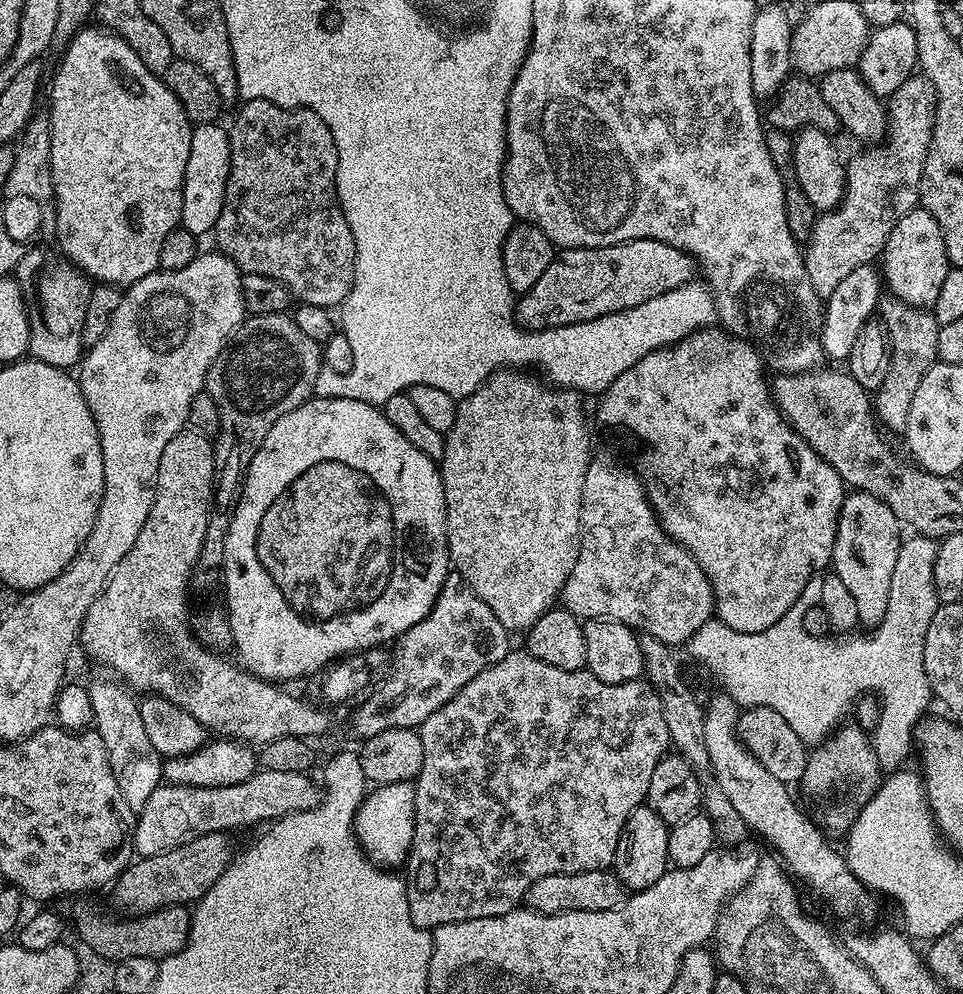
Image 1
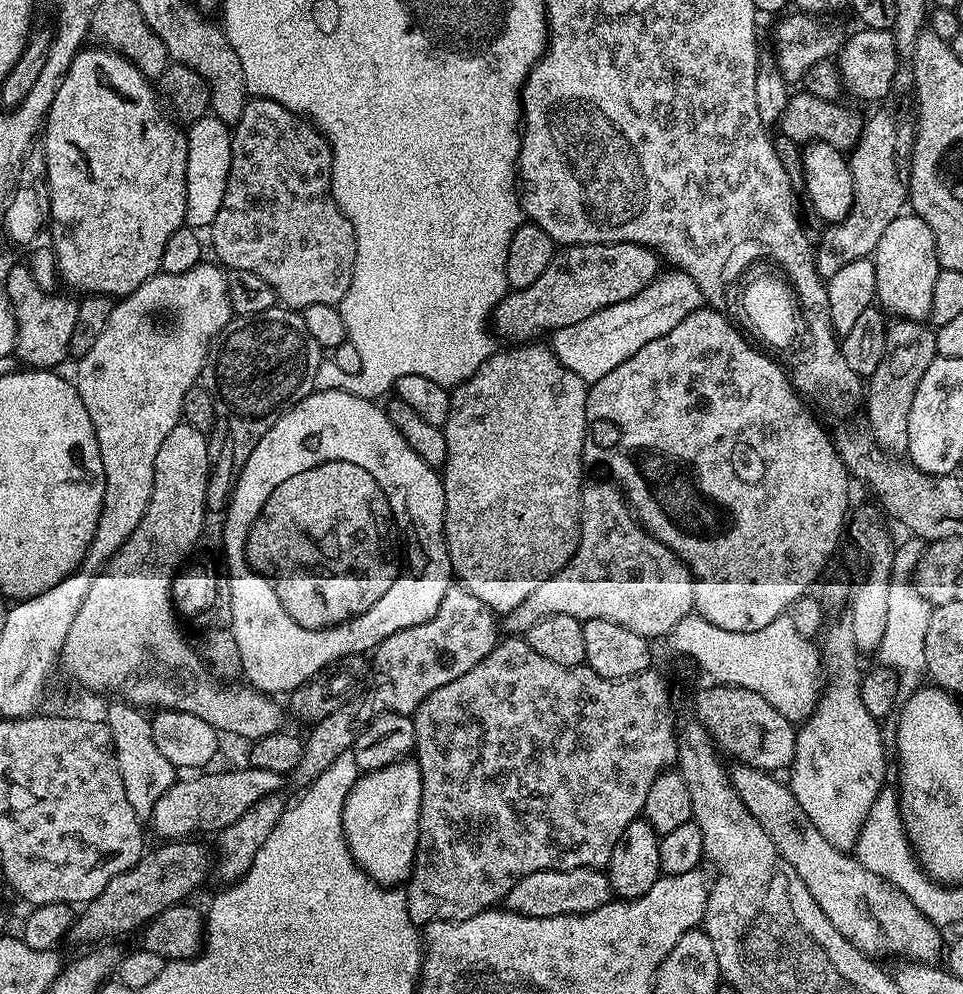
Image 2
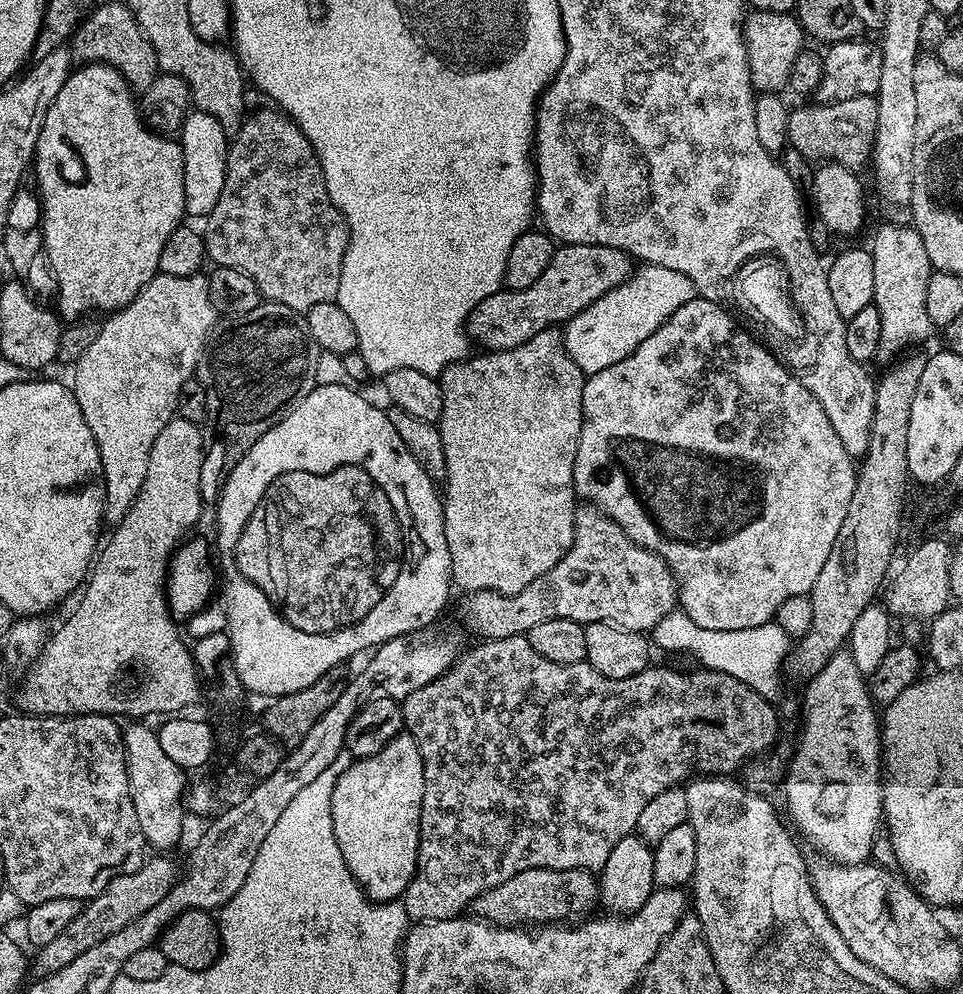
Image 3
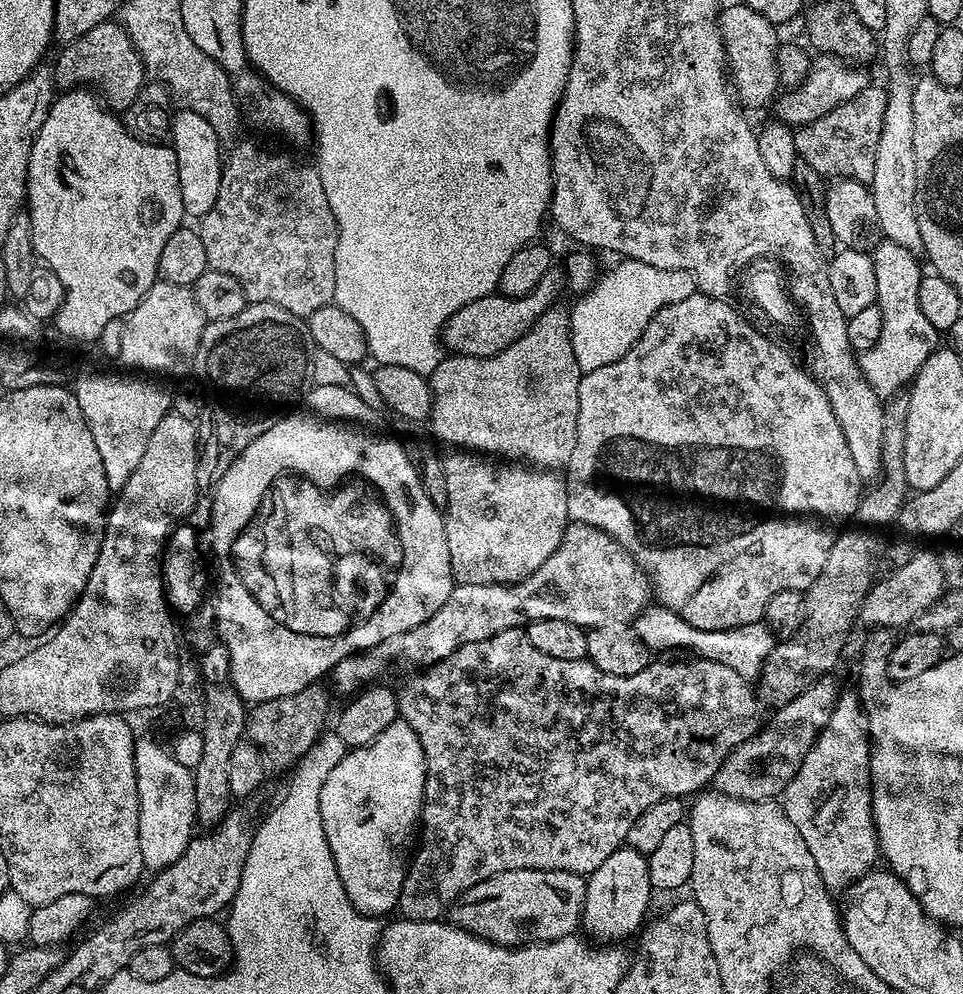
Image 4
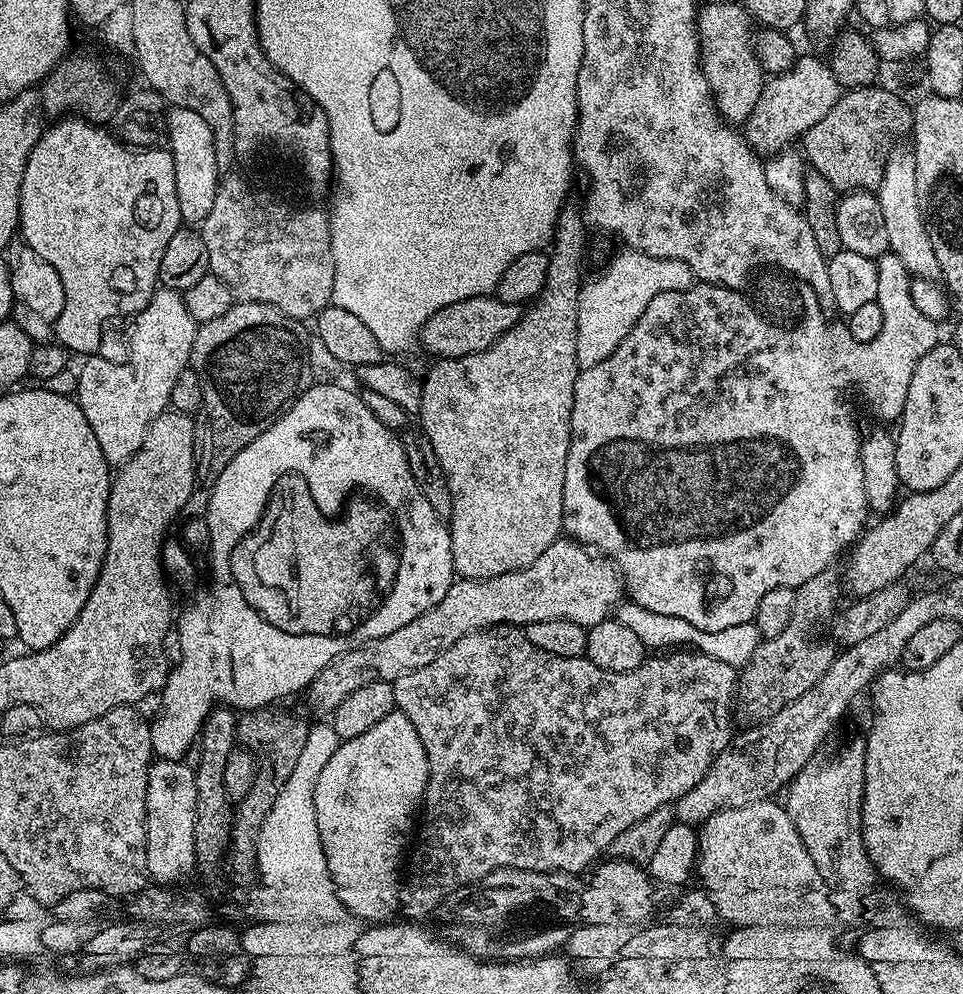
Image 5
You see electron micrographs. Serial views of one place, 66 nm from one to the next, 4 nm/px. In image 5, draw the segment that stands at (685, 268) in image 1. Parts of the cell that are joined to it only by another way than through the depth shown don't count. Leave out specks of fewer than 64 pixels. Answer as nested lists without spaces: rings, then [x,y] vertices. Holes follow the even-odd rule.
[[[495,295],[475,296],[466,298],[462,302],[454,302],[434,314],[422,326],[418,340],[428,352],[433,352],[433,357],[441,360],[453,360],[466,354],[478,354],[486,350],[506,330],[510,330],[516,325],[522,315],[521,305],[511,304],[497,300]]]

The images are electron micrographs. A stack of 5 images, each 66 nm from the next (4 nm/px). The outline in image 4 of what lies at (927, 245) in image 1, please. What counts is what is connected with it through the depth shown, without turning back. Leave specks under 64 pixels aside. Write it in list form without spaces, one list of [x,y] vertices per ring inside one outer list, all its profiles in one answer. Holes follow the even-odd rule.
[[[881,239],[878,245],[878,290],[876,305],[882,310],[882,335],[870,350],[859,353],[860,369],[873,390],[882,398],[891,398],[907,389],[915,380],[920,367],[934,354],[941,343],[941,333],[930,326],[918,307],[918,282],[922,269],[917,253],[898,246],[898,242]]]

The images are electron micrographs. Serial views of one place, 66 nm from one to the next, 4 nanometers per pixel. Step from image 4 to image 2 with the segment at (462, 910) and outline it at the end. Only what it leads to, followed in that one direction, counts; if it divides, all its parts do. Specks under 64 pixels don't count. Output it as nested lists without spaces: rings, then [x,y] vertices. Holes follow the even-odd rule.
[[[575,868],[574,870],[542,870],[526,874],[510,890],[506,901],[507,911],[534,918],[551,916],[581,916],[598,910],[613,899],[614,893],[608,881],[607,871],[598,868]]]

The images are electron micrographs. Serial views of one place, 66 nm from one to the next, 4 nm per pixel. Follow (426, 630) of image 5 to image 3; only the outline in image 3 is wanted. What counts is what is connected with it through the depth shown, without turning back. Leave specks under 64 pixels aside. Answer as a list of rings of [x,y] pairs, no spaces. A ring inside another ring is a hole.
[[[584,502],[576,509],[574,542],[570,550],[542,578],[513,596],[497,592],[469,592],[460,612],[480,640],[522,636],[538,622],[570,618],[579,624],[606,622],[631,632],[651,633],[678,604],[678,589],[672,571],[658,554],[634,543],[595,504]]]

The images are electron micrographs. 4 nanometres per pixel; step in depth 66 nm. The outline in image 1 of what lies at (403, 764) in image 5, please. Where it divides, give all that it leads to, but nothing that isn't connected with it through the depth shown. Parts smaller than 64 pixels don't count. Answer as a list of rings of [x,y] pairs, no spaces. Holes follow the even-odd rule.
[[[411,783],[381,784],[373,787],[365,795],[364,801],[356,809],[354,831],[356,840],[360,843],[360,850],[367,854],[369,861],[379,864],[381,868],[396,870],[407,861],[408,851],[412,849],[414,838],[414,822],[416,821],[416,789]]]

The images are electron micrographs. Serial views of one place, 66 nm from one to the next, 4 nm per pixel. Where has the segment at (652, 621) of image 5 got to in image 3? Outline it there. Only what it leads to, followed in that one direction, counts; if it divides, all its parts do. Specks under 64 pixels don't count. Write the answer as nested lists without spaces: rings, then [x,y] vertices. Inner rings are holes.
[[[673,610],[670,614],[666,614],[666,618],[662,618],[662,622],[658,622],[658,626],[652,629],[650,633],[650,640],[651,640],[651,643],[655,645],[655,647],[657,644],[657,646],[660,647],[661,650],[664,652],[693,652],[693,654],[696,655],[697,658],[700,659],[702,663],[704,663],[701,665],[703,665],[703,667],[707,669],[707,671],[721,672],[722,674],[730,674],[730,678],[738,678],[738,682],[746,682],[746,686],[750,686],[750,690],[754,690],[758,694],[762,694],[763,696],[765,696],[767,700],[770,700],[770,701],[775,701],[777,699],[776,695],[778,695],[780,692],[780,672],[782,676],[782,669],[785,667],[786,661],[788,659],[788,654],[790,651],[790,637],[785,632],[783,632],[782,629],[780,629],[780,627],[777,626],[777,624],[775,624],[775,622],[769,622],[767,624],[763,624],[762,626],[750,626],[750,630],[702,630],[702,626],[698,626],[698,622],[690,622],[690,618],[687,616],[686,613],[684,613],[683,610]]]

